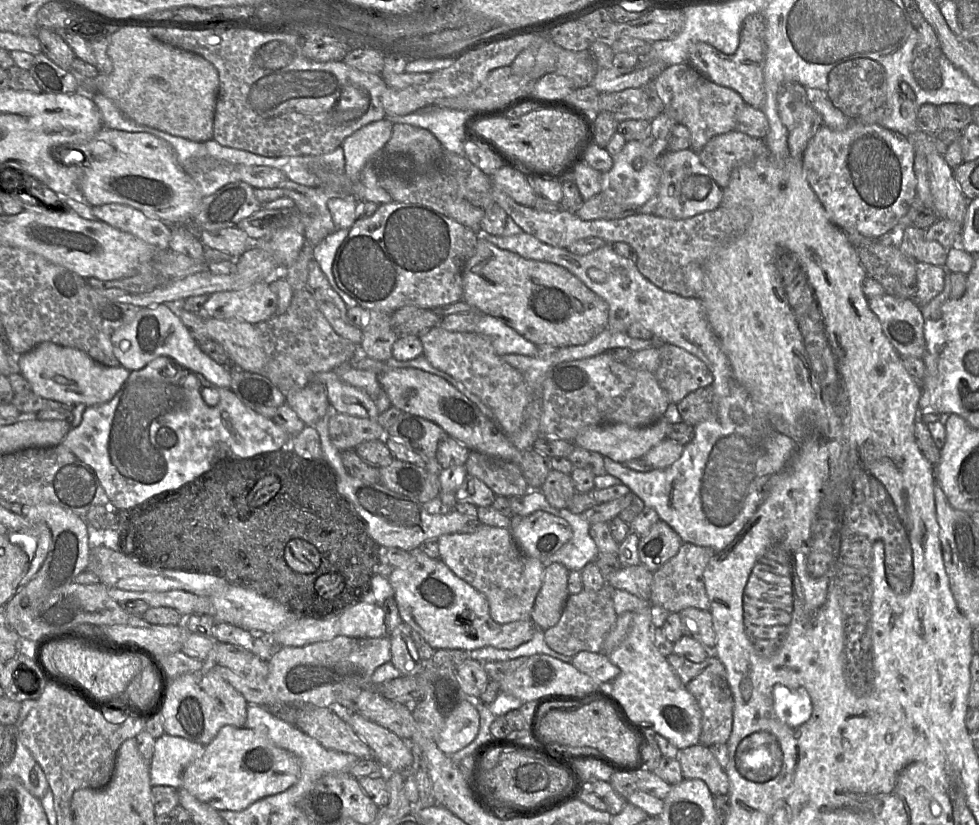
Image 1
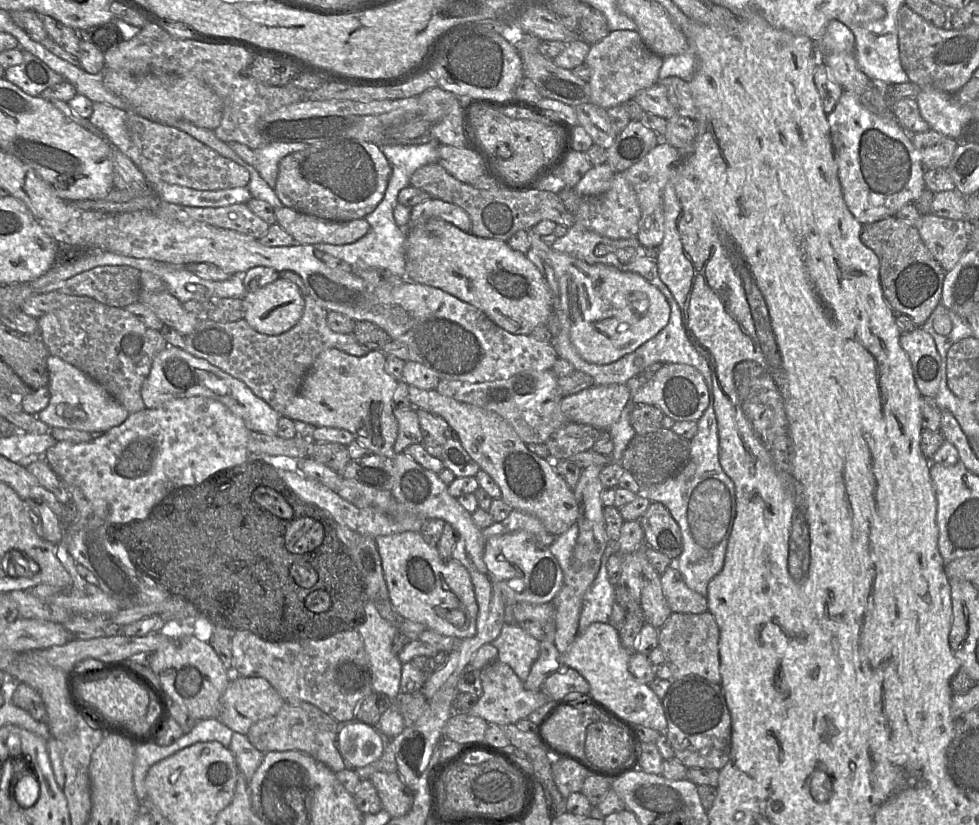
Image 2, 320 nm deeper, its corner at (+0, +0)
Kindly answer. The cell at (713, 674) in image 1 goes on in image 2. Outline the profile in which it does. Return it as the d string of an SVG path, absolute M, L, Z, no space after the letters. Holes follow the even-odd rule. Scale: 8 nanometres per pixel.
M698 675L670 681L662 705L667 720L666 735L674 750L674 757L688 769L720 770L729 760L731 751L731 716L721 683Z

